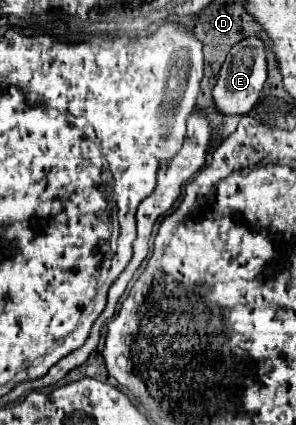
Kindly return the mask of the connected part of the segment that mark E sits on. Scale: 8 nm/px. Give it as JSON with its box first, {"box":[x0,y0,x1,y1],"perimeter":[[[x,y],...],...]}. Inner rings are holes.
{"box":[213,37,267,115],"perimeter":[[[249,37],[241,43],[237,43],[229,51],[229,55],[219,71],[217,83],[213,87],[215,111],[221,115],[247,115],[253,109],[253,105],[259,101],[265,79],[267,79],[267,63],[265,63],[263,41],[259,41],[257,37]]]}

